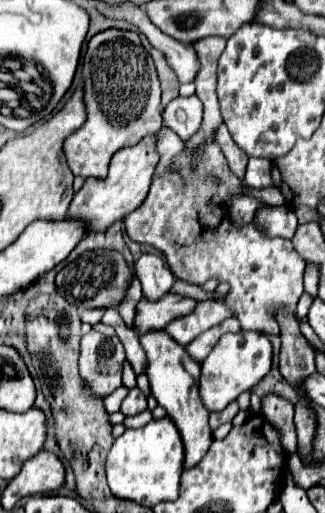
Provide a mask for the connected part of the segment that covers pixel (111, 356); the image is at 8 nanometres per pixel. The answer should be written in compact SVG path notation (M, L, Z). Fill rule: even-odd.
M90 330L82 338L80 374L84 374L94 394L108 396L120 386L124 358L124 346L118 338L106 338L98 330Z

